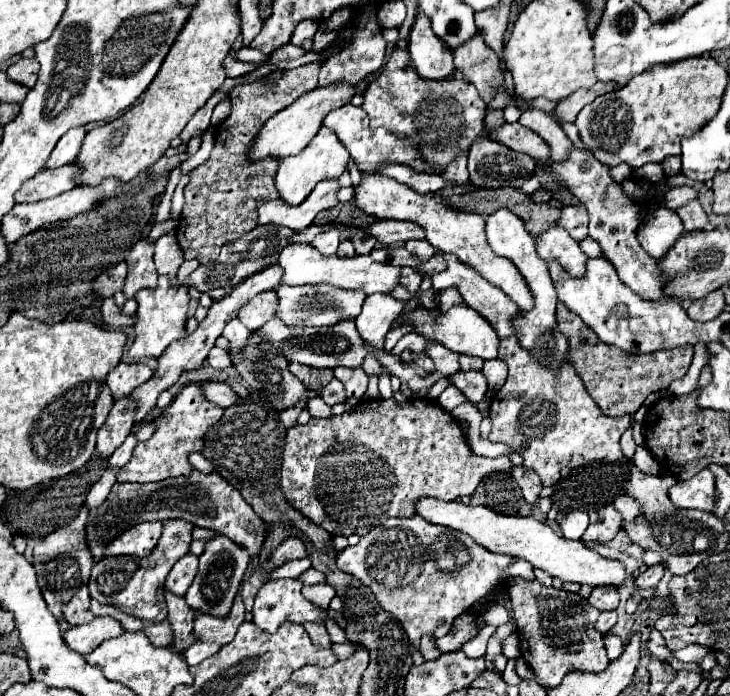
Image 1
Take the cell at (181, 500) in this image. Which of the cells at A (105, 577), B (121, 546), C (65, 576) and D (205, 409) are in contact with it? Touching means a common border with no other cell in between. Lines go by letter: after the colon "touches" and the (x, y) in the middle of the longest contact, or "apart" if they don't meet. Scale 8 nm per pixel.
A: touches (180, 519)
B: touches (127, 530)
C: touches (84, 538)
D: touches (155, 481)

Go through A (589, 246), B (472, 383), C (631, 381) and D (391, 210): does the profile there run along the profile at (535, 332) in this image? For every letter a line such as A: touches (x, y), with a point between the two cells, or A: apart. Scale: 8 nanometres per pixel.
A: apart
B: apart
C: touches (561, 332)
D: touches (513, 264)

